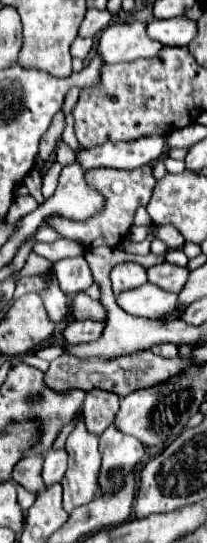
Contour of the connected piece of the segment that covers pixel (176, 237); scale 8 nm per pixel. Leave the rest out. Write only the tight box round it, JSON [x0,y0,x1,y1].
[152,225,185,250]

